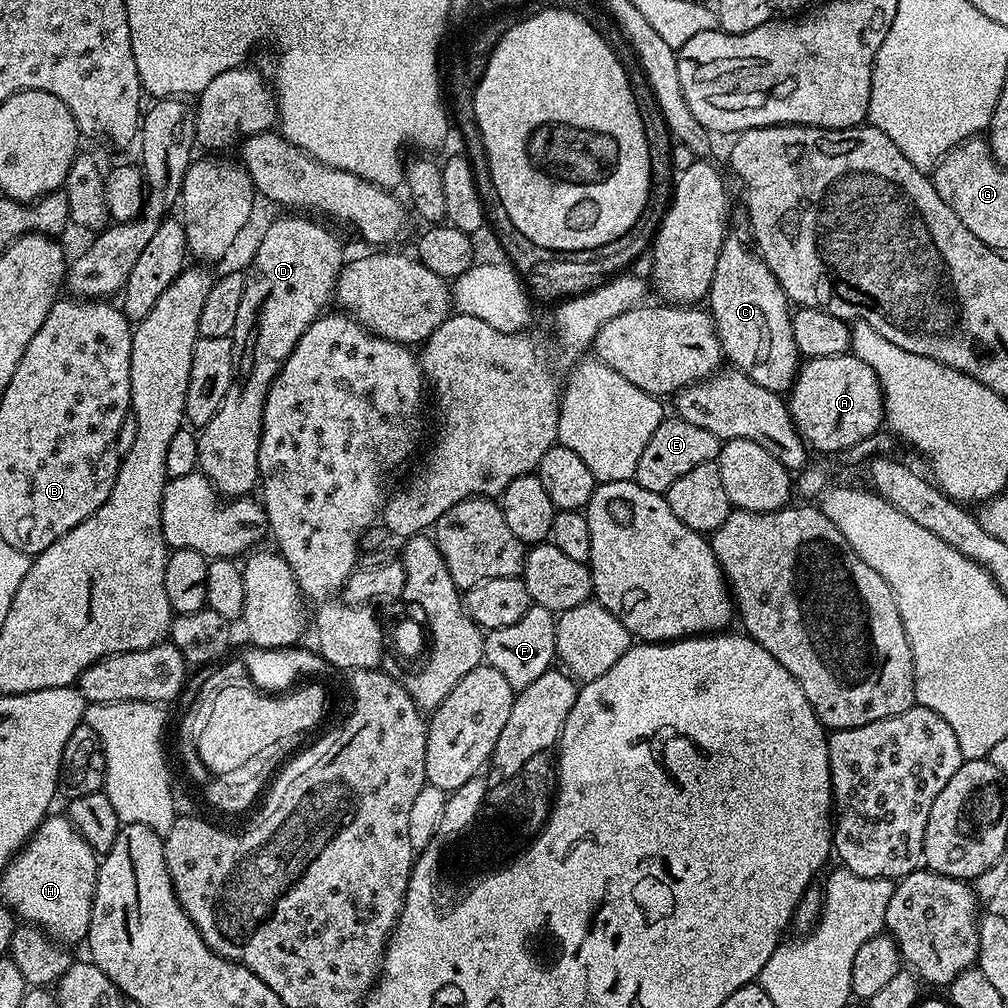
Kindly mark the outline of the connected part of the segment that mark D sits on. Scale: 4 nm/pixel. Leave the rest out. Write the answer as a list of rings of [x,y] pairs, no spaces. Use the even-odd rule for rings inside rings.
[[[284,214],[281,220],[276,220],[264,233],[260,236],[260,241],[256,244],[256,253],[252,256],[252,261],[248,264],[248,273],[242,276],[244,289],[242,290],[242,298],[238,302],[238,318],[234,318],[234,330],[232,331],[232,355],[236,358],[236,370],[232,373],[232,385],[230,390],[226,390],[226,398],[222,402],[222,406],[218,406],[218,410],[214,414],[214,418],[210,418],[210,422],[206,422],[204,428],[199,429],[196,441],[198,442],[198,468],[204,473],[206,479],[210,481],[213,488],[224,498],[244,498],[249,495],[248,492],[257,487],[260,479],[260,471],[258,470],[258,450],[260,449],[260,439],[262,438],[262,426],[264,425],[264,407],[266,406],[266,398],[270,386],[274,382],[276,375],[282,370],[282,366],[286,362],[286,358],[290,358],[290,354],[294,350],[294,346],[298,342],[298,338],[302,338],[302,334],[316,320],[316,317],[325,311],[324,308],[333,299],[336,291],[336,283],[340,277],[340,271],[344,269],[346,263],[346,255],[344,256],[344,248],[336,241],[336,236],[328,228],[323,228],[320,224],[315,224],[315,219],[307,218],[302,214]]]

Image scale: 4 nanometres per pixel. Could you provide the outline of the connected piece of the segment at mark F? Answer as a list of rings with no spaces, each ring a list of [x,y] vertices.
[[[532,604],[510,626],[491,629],[484,637],[484,660],[506,682],[510,682],[513,690],[519,690],[530,686],[542,673],[547,672],[553,667],[557,659],[556,654],[556,622],[557,617],[550,611],[546,610],[540,604]]]

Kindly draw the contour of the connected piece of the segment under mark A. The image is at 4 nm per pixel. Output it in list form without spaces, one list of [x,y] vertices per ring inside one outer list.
[[[851,354],[805,359],[787,393],[786,403],[800,437],[813,453],[839,454],[850,446],[858,446],[858,442],[881,431],[880,423],[886,420],[884,392],[876,371]]]

